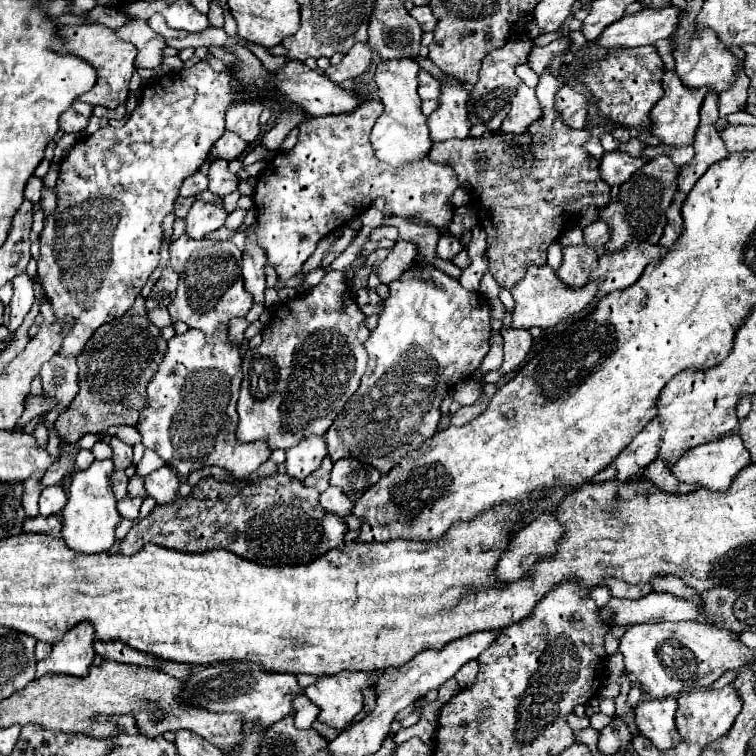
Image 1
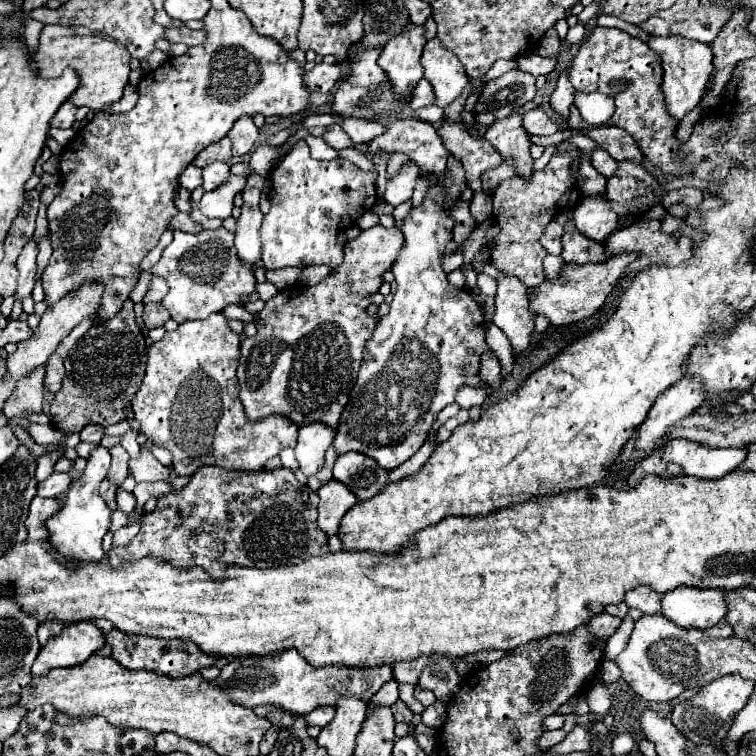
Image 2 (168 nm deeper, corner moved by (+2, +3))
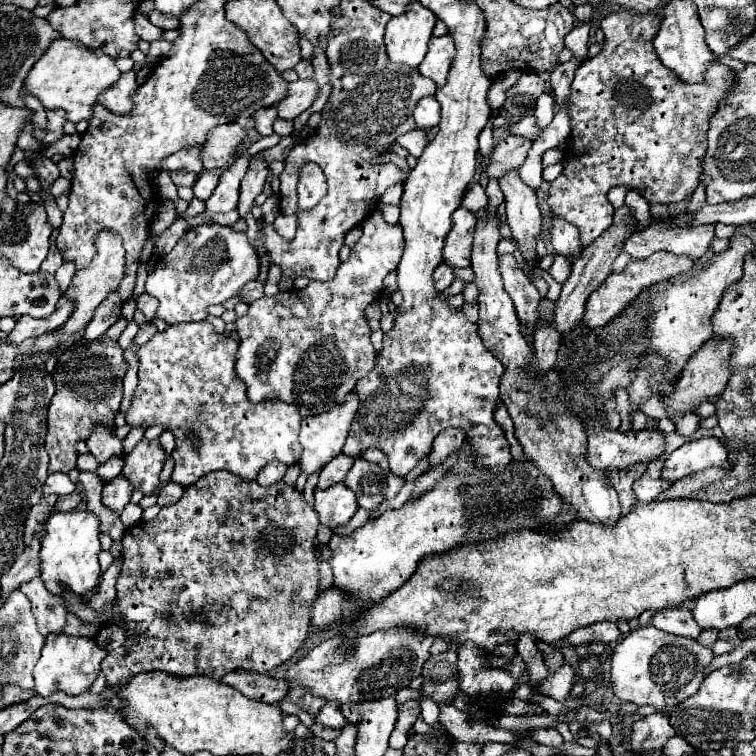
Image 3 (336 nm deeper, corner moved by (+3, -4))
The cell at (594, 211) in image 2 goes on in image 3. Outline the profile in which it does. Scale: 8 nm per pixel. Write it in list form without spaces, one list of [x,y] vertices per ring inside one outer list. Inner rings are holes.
[[[631,10],[611,12],[601,20],[605,44],[595,58],[581,62],[571,84],[571,164],[551,182],[549,208],[579,228],[581,244],[599,238],[613,218],[607,190],[623,184],[639,188],[647,202],[673,204],[695,192],[707,148],[707,124],[717,102],[735,82],[727,66],[711,62],[707,82],[687,86],[655,58],[651,38],[661,16]]]

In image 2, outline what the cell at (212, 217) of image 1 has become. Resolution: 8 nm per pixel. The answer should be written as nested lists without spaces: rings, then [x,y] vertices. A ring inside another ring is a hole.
[[[230,175],[226,183],[212,191],[206,191],[200,201],[200,211],[208,217],[226,219],[234,207],[234,197],[244,189],[247,177]]]

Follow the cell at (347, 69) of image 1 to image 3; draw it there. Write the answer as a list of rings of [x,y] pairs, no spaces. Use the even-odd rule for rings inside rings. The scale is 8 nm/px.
[[[305,78],[305,80],[291,82],[287,92],[289,92],[287,102],[283,102],[283,106],[279,106],[279,118],[293,120],[315,102],[315,98],[319,96],[319,86],[317,86],[315,78]]]

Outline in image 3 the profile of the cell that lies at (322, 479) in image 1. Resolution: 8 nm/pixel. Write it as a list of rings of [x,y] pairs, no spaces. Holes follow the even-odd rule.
[[[339,454],[337,458],[333,458],[333,460],[321,470],[317,488],[319,488],[319,490],[325,490],[325,488],[341,482],[341,480],[345,478],[347,470],[351,468],[351,462],[353,462],[353,458],[347,458],[345,454]]]

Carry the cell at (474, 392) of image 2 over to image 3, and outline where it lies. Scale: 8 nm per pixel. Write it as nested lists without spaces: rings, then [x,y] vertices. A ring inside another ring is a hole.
[[[451,428],[449,434],[439,434],[433,442],[433,452],[429,454],[429,464],[435,466],[435,462],[445,460],[453,450],[461,448],[465,442],[465,434],[461,428]]]

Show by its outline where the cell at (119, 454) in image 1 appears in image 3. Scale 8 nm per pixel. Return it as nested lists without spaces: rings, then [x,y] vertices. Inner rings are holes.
[[[123,474],[111,478],[105,486],[103,486],[103,502],[107,502],[107,506],[121,514],[121,510],[125,508],[125,504],[131,498],[131,484],[127,482],[127,478],[123,478]]]

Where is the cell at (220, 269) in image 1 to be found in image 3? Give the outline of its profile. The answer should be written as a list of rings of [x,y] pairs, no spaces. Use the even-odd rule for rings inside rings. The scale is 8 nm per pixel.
[[[203,224],[191,228],[177,242],[177,246],[157,262],[155,270],[147,276],[145,292],[153,294],[159,300],[157,318],[165,320],[167,324],[197,322],[207,318],[207,308],[211,304],[221,304],[237,296],[249,280],[257,278],[257,272],[259,272],[259,258],[255,254],[255,248],[249,244],[245,232],[233,232],[229,226],[219,226],[219,224]]]

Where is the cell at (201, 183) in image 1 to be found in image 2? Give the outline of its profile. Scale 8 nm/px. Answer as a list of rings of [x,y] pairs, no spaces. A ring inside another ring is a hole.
[[[188,165],[182,173],[180,173],[180,185],[186,187],[188,191],[194,191],[196,187],[202,185],[202,169]]]

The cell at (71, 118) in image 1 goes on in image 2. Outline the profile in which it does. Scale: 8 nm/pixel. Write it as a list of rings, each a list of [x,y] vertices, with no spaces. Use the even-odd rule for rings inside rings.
[[[66,101],[66,103],[60,105],[60,109],[56,111],[56,115],[52,117],[50,125],[52,125],[52,127],[62,127],[62,129],[72,127],[72,123],[74,123],[74,113],[76,113],[76,107],[74,107],[70,101]]]

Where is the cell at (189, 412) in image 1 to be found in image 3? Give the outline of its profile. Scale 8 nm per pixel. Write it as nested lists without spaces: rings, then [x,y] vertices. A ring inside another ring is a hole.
[[[191,322],[169,326],[163,334],[155,334],[147,344],[137,350],[139,356],[139,386],[133,394],[131,406],[127,410],[129,426],[165,426],[175,436],[175,470],[171,480],[185,486],[195,484],[201,476],[213,470],[227,470],[241,476],[243,480],[255,480],[259,470],[271,462],[279,460],[283,464],[297,464],[301,446],[297,434],[301,428],[301,418],[295,404],[285,402],[261,402],[251,404],[245,396],[245,386],[235,376],[235,354],[237,340],[217,334],[211,322]]]

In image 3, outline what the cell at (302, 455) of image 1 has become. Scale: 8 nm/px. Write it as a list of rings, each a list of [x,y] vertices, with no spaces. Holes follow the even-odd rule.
[[[351,392],[347,396],[347,402],[343,402],[343,406],[335,406],[335,410],[329,410],[327,414],[321,414],[321,416],[315,416],[315,418],[305,418],[301,422],[301,434],[299,434],[299,444],[303,446],[303,454],[301,454],[301,460],[299,460],[301,472],[311,476],[311,474],[319,472],[325,464],[329,464],[341,452],[345,438],[347,438],[347,432],[349,432],[349,426],[351,426],[351,420],[355,416],[357,404],[359,402],[357,402],[355,394]]]

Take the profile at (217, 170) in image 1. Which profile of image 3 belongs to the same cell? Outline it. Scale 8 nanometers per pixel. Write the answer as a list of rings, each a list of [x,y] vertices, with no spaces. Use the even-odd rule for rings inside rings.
[[[203,172],[203,174],[199,174],[199,178],[197,178],[195,186],[193,186],[195,196],[201,198],[201,200],[207,200],[207,198],[211,196],[211,192],[215,190],[217,182],[219,182],[219,176],[215,176],[215,174],[211,174],[211,172]]]

